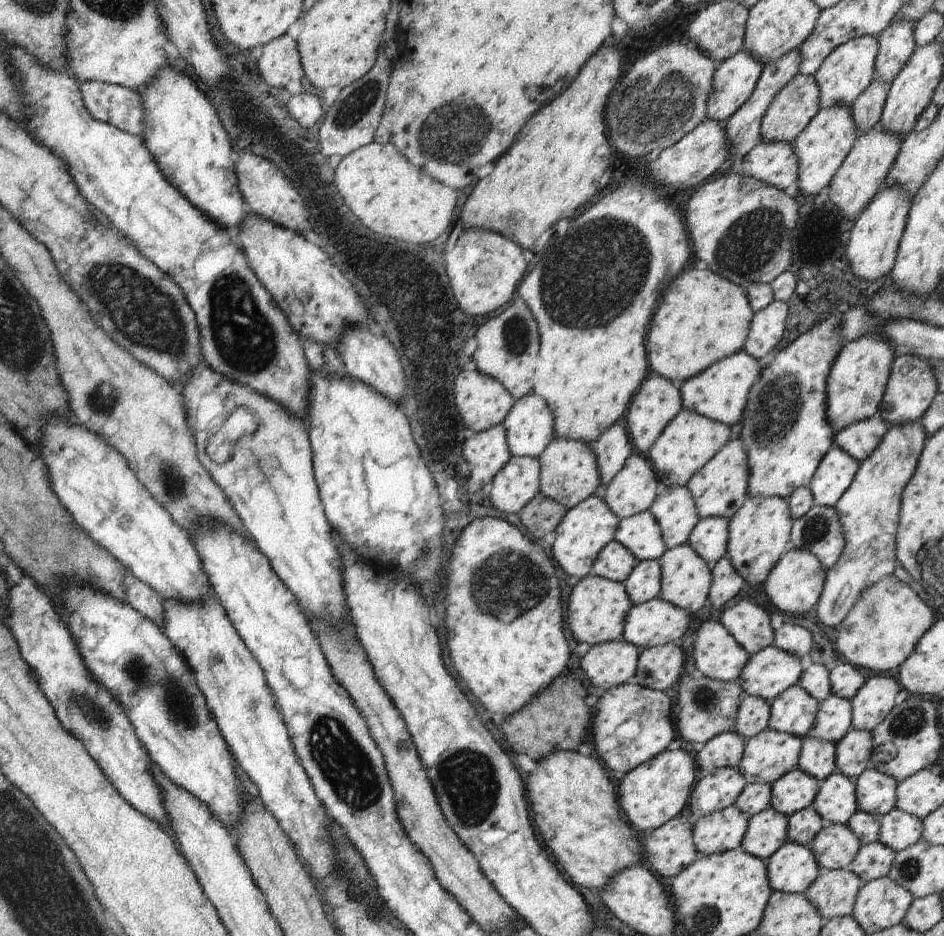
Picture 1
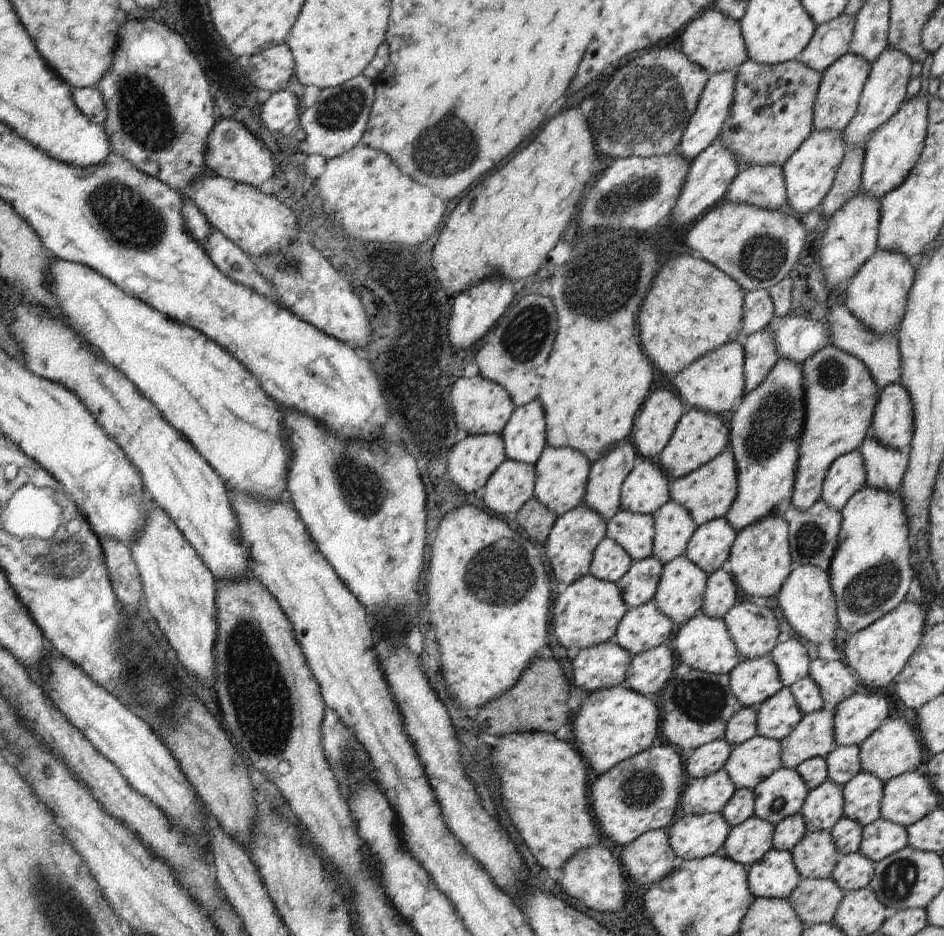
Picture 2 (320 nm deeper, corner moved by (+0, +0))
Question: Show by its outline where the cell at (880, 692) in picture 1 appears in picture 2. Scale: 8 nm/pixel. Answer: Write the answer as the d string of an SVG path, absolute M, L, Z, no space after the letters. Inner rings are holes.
M855 692L833 707L834 740L837 745L860 746L889 717L888 699L871 692L866 695Z

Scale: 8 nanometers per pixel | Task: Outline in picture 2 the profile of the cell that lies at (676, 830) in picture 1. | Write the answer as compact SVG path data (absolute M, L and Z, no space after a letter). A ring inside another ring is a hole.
M668 828L648 831L622 847L618 860L629 880L638 884L654 884L680 866L683 860L671 849L667 832Z

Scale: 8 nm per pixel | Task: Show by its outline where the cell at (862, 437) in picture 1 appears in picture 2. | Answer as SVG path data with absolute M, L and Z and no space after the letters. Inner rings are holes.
M870 434L858 450L865 462L867 482L869 486L898 493L907 469L907 456L899 450L880 444Z

